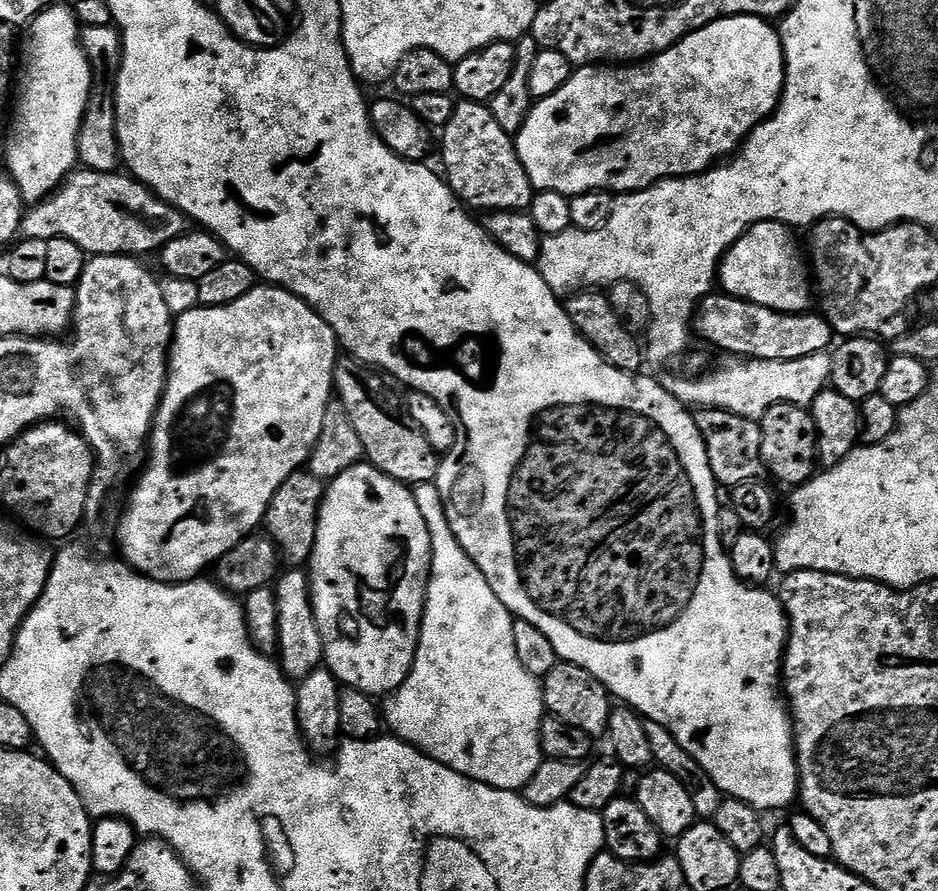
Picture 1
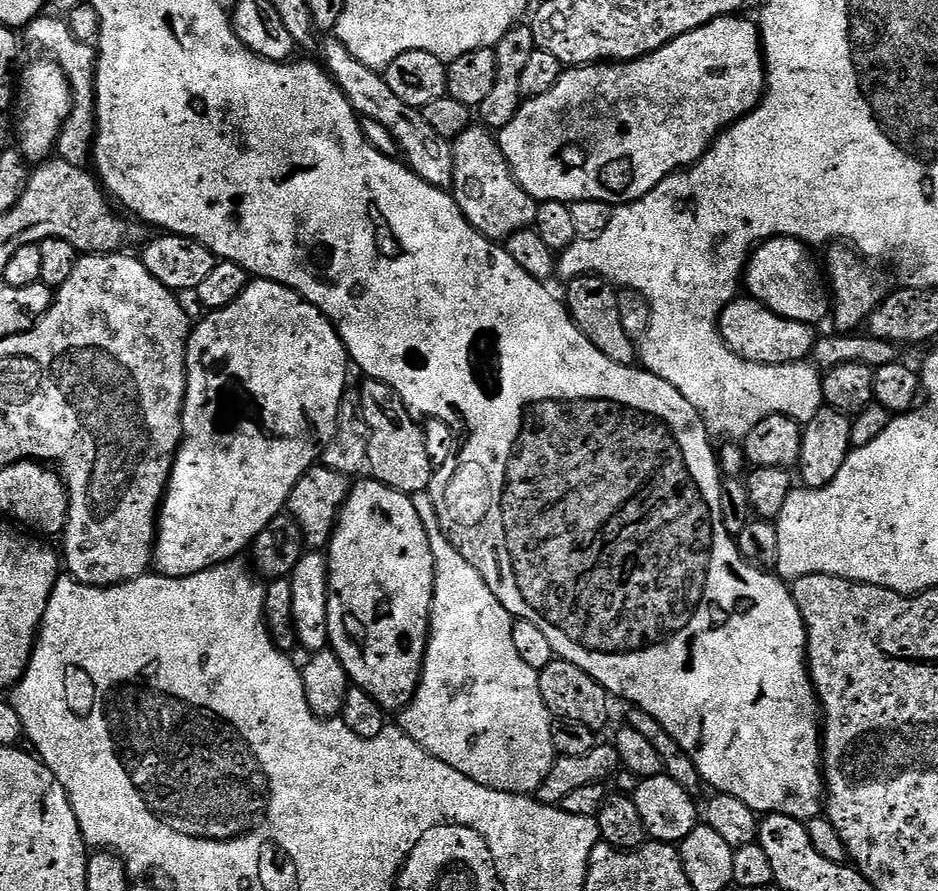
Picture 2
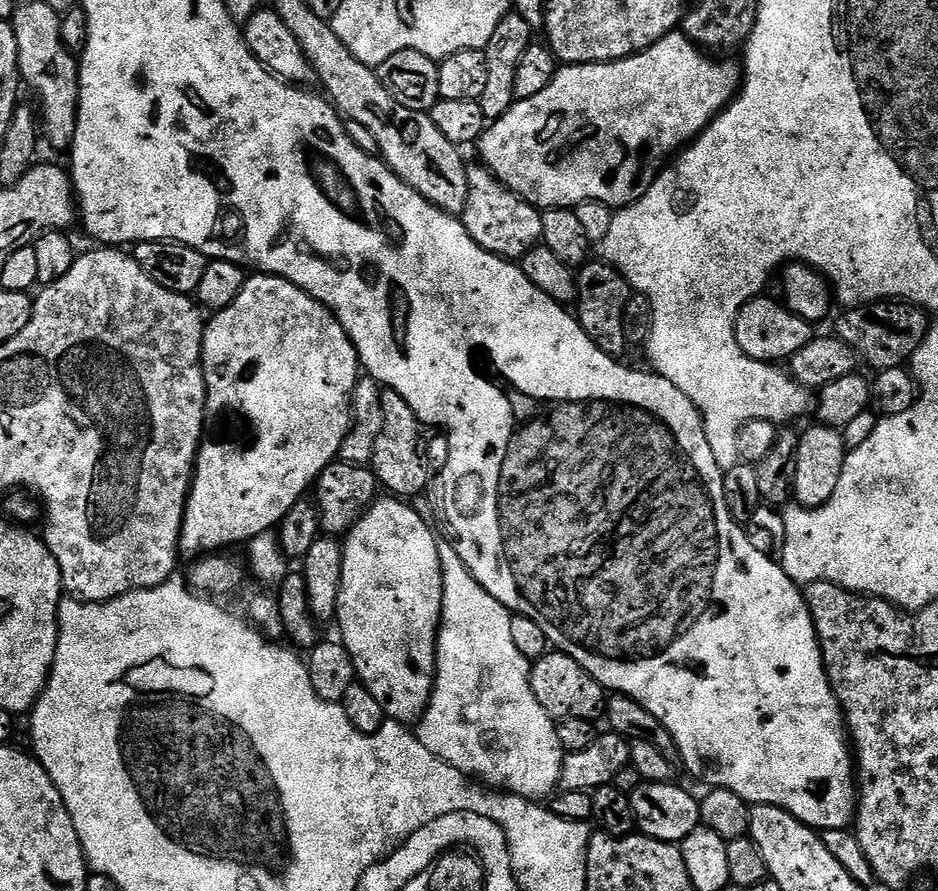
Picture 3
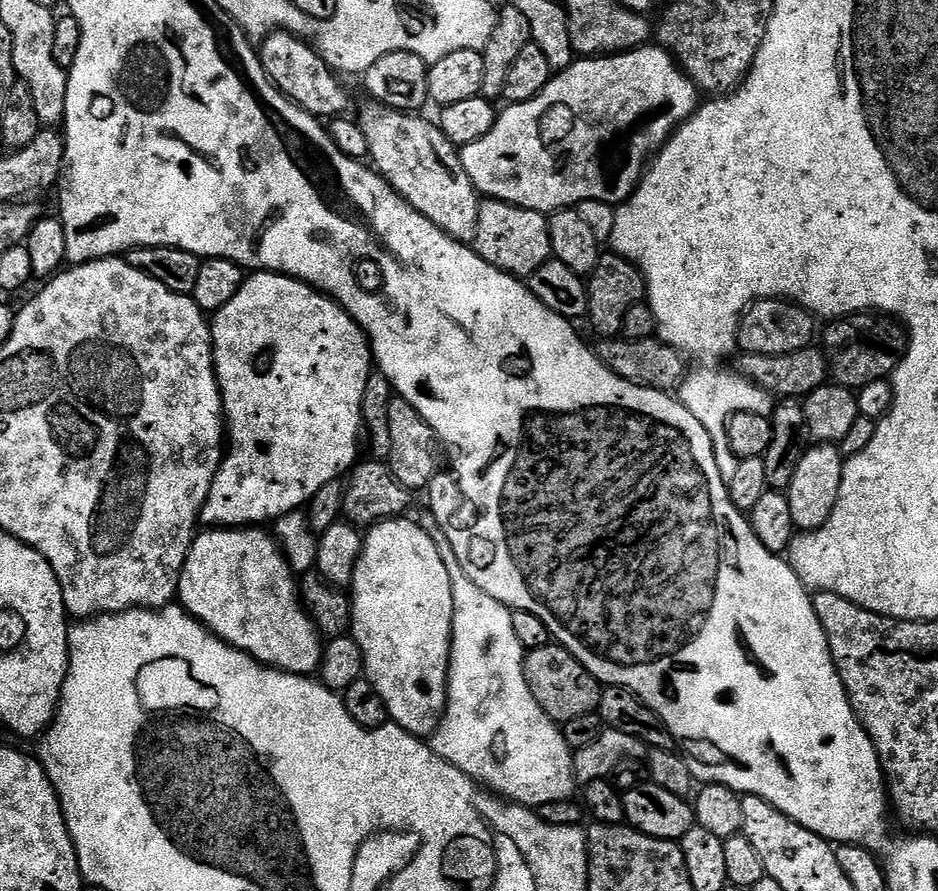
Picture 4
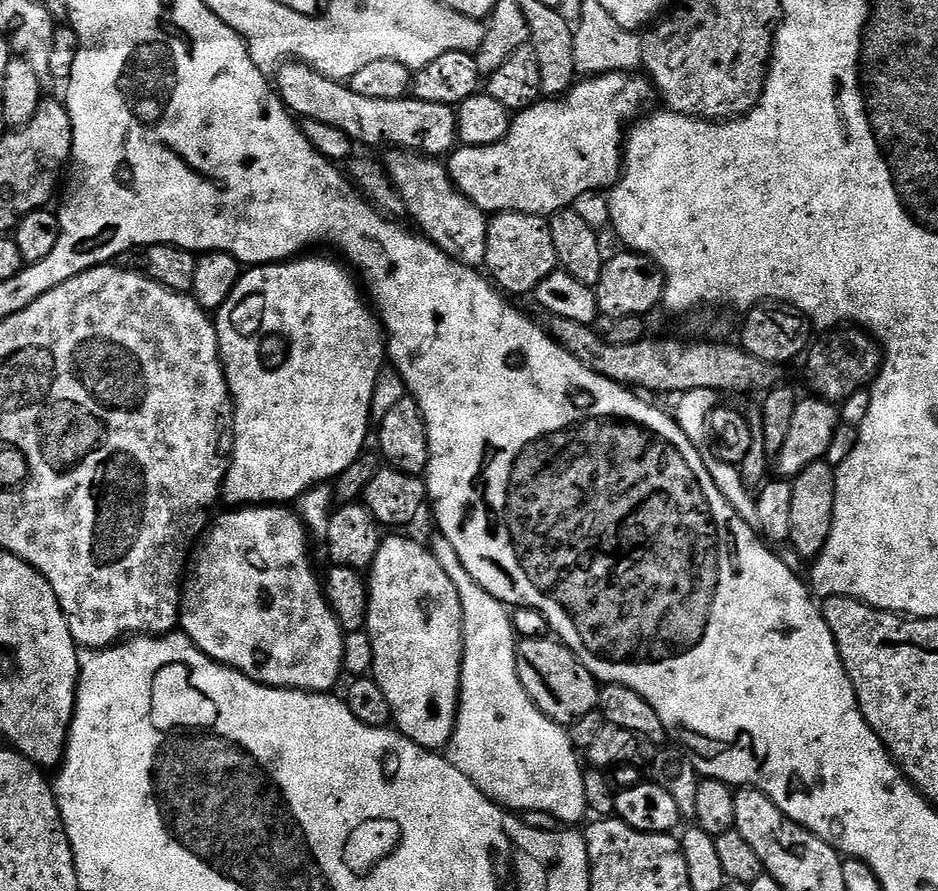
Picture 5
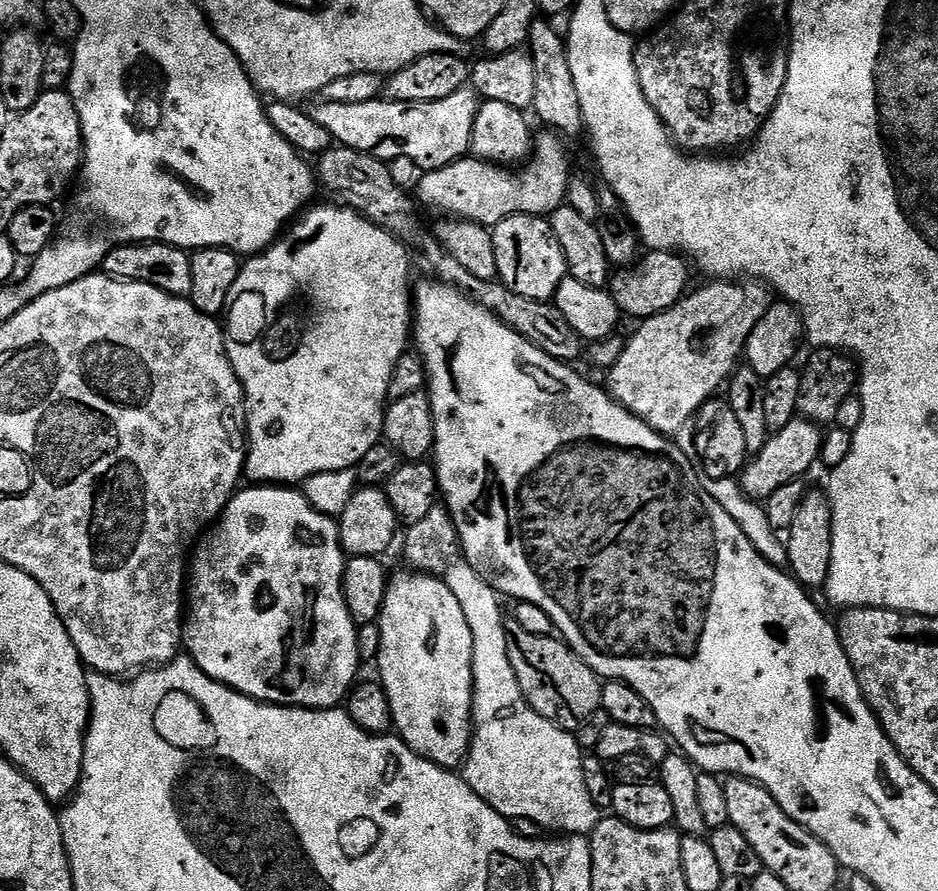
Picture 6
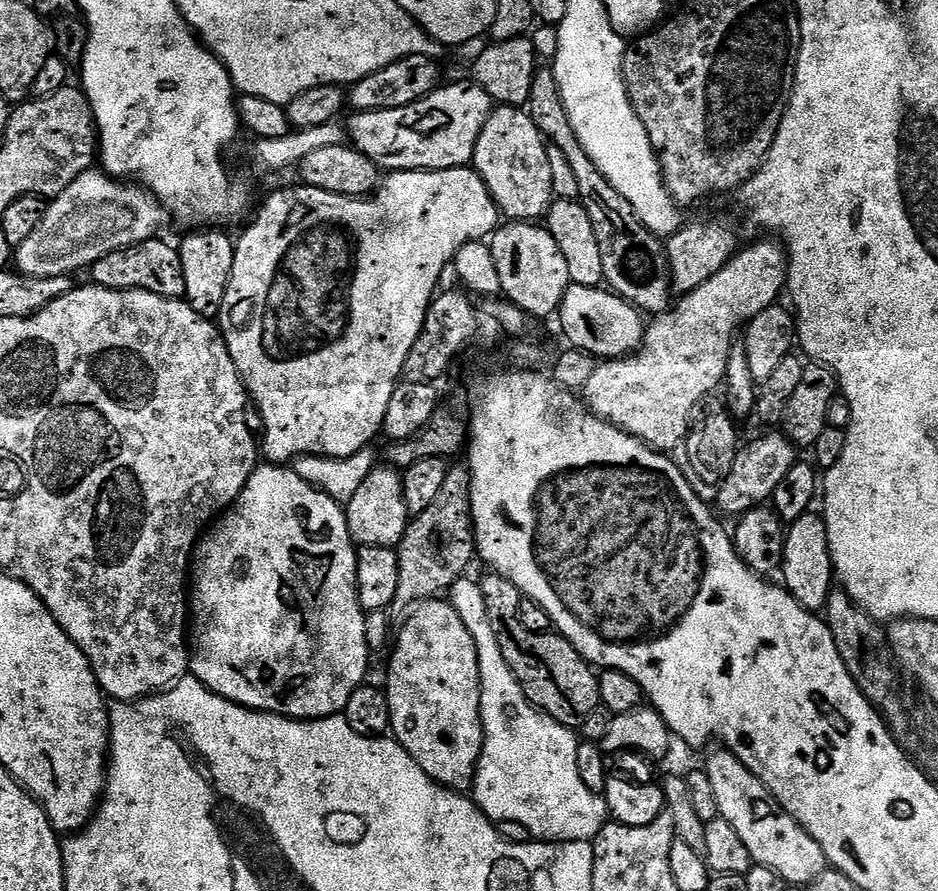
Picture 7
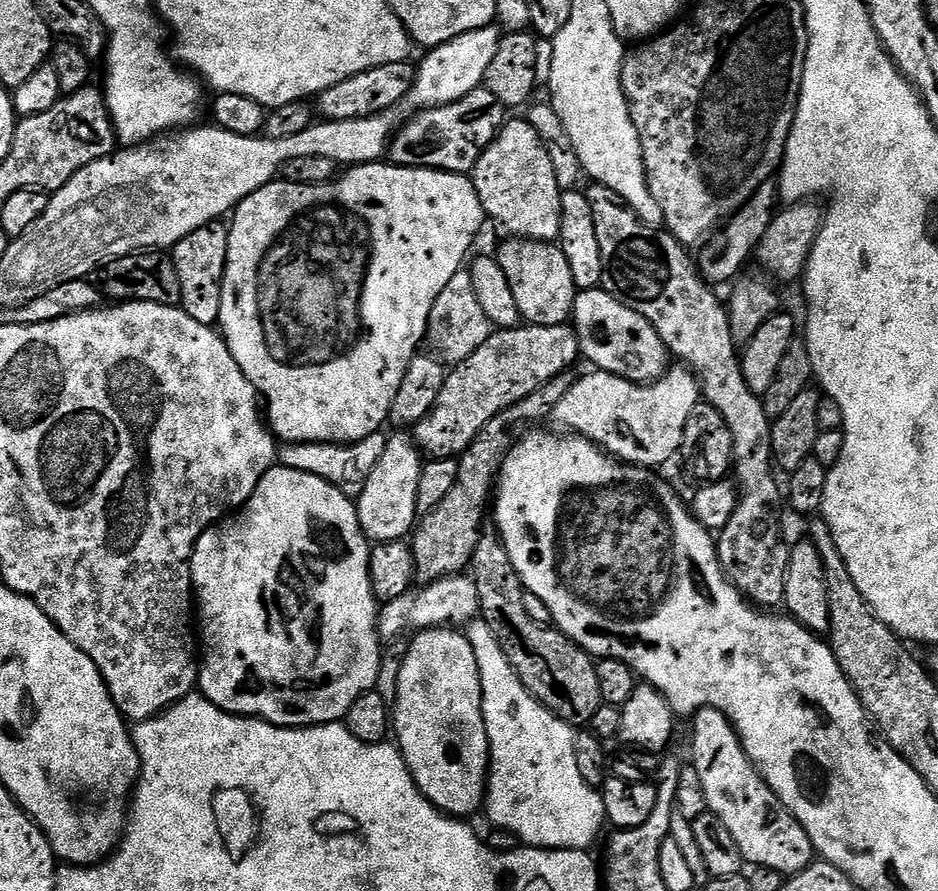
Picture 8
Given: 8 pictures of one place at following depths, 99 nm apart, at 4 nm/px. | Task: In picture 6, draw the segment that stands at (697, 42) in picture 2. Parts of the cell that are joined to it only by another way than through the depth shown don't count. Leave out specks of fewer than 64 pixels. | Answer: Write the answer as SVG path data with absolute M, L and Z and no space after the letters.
M551 130L541 133L541 136L539 133L535 137L534 151L524 166L528 168L519 169L520 176L515 176L512 173L515 171L508 166L497 166L475 158L461 158L436 172L424 172L421 175L419 203L444 212L440 214L485 226L494 226L506 218L521 214L551 217L553 210L561 207L568 195L568 156L564 153L565 141L557 133Z

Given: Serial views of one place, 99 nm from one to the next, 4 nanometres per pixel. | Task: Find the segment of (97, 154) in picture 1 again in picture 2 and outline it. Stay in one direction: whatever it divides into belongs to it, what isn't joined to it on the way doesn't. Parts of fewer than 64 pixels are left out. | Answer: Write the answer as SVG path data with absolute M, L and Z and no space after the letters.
M41 14L27 25L26 33L40 48L45 48L47 55L55 60L68 78L72 88L72 109L56 139L54 149L59 159L70 162L70 166L85 167L94 152L96 138L96 69L98 67L98 52L85 40L78 39L68 29L67 23L59 15Z

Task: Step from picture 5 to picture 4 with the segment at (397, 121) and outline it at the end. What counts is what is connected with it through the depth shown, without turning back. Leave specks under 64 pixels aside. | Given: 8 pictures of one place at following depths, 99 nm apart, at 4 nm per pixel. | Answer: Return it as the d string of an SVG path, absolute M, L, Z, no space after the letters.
M272 32L258 44L260 67L268 75L272 85L287 100L293 100L299 108L317 118L340 118L348 108L348 92L339 84L337 73L316 53L306 40L289 32Z

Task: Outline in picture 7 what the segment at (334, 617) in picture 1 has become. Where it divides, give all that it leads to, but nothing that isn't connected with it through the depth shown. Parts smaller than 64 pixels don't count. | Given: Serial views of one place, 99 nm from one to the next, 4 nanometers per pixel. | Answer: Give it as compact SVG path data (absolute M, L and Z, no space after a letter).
M437 598L419 605L419 607L399 625L398 629L400 629L400 637L396 640L396 649L392 652L392 661L388 664L388 684L386 683L388 701L390 702L390 718L392 719L392 727L390 729L391 735L406 749L406 751L408 751L410 758L414 758L414 762L418 762L418 766L422 766L422 770L433 782L449 790L471 789L472 780L476 777L476 763L482 754L480 671L478 670L478 650L474 646L474 638L470 634L470 630L466 630L462 618L458 618L454 606L444 598Z

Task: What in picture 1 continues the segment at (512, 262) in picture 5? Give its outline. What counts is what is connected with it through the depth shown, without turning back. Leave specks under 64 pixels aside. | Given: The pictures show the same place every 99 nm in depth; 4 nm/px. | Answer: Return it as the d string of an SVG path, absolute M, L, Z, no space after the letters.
M460 100L453 107L450 122L443 128L442 136L443 175L453 194L469 209L488 208L484 210L494 213L523 212L530 207L534 189L516 153L515 139L498 126L488 104Z

